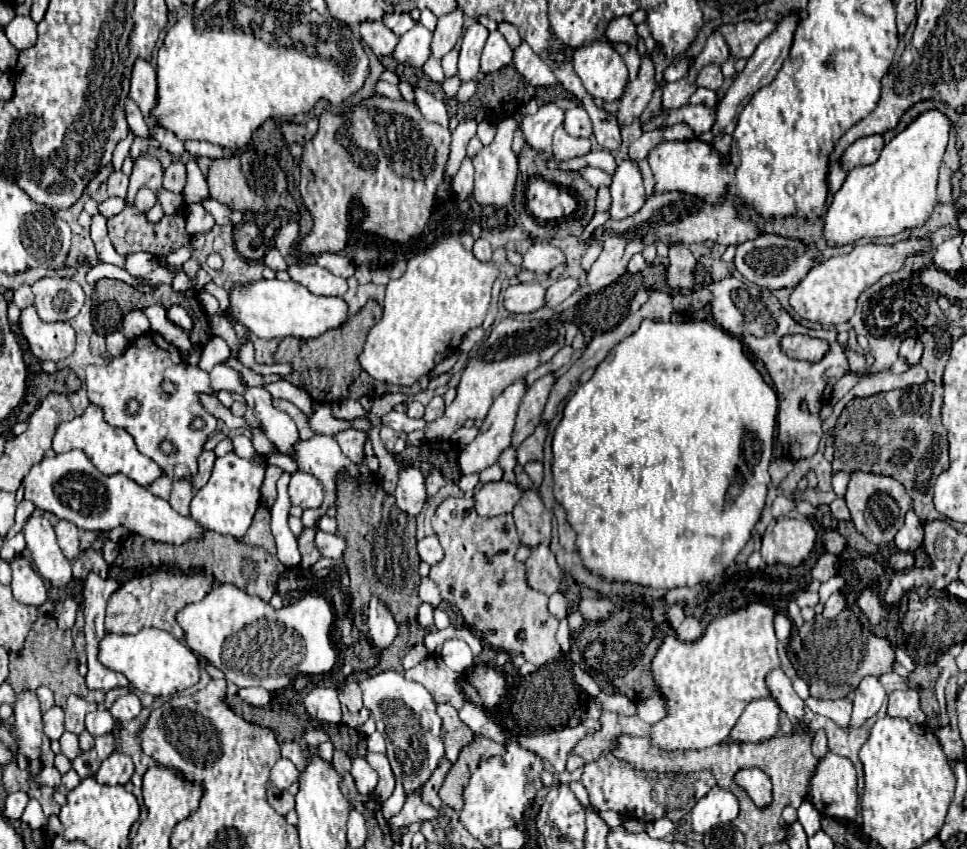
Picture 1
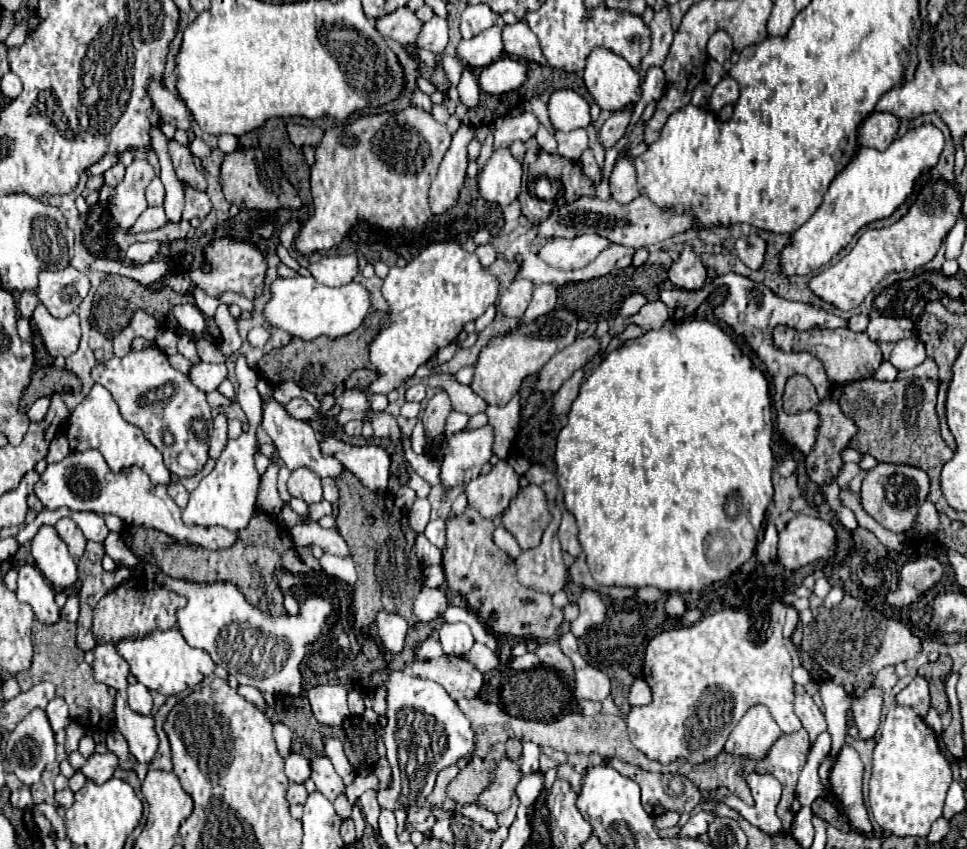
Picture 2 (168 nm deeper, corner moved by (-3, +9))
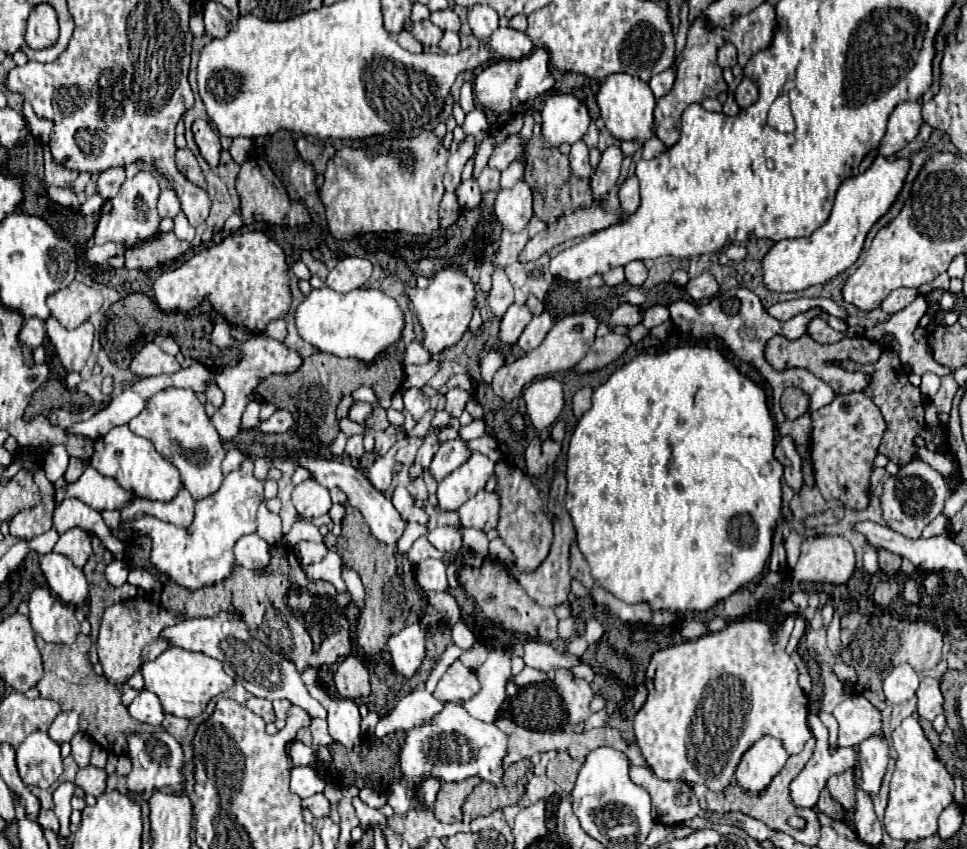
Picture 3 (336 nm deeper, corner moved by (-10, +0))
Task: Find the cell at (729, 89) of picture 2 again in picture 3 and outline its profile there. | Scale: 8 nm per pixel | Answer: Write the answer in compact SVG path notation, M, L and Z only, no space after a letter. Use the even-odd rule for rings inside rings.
M742 79L742 83L736 87L736 101L738 101L738 105L742 107L742 109L746 109L746 107L750 107L754 101L758 99L758 87L756 87L756 83L752 83L750 79Z

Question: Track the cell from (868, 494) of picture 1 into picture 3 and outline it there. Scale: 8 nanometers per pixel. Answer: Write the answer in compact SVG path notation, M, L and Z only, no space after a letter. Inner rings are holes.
M910 461L906 463L898 475L890 477L886 483L884 483L884 493L882 493L882 511L884 511L884 519L886 519L886 525L898 533L902 533L904 537L910 537L910 539L918 539L924 531L924 527L936 517L942 513L944 509L944 501L948 497L948 485L946 485L946 479L934 471L928 463L924 461Z

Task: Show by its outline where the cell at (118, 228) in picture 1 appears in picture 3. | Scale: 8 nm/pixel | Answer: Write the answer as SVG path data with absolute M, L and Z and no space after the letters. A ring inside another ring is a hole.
M172 231L160 233L146 247L126 249L126 267L128 269L136 269L136 267L138 269L152 269L160 263L176 259L178 255L182 255L190 249L192 249L192 245L188 241L180 241Z

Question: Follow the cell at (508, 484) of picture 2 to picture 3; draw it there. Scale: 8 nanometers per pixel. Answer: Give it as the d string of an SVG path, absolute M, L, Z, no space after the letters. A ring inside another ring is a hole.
M480 491L476 497L468 499L456 513L460 517L462 527L482 529L490 531L498 523L498 511L500 511L500 497L498 493Z

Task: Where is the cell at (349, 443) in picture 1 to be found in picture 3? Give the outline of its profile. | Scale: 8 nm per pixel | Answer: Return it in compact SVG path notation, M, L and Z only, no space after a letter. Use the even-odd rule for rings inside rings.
M354 435L354 437L348 439L348 443L346 443L346 451L344 451L344 455L346 455L348 459L360 459L360 457L364 455L362 437L364 437L364 435Z

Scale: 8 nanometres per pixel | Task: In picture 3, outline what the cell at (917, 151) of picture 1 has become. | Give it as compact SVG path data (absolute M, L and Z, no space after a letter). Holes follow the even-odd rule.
M878 155L862 175L842 181L832 207L834 211L820 229L816 229L810 237L804 239L782 239L774 243L770 251L762 257L764 287L774 293L800 291L812 285L826 283L848 267L852 267L862 253L868 231L896 201L908 167L910 161L906 159L888 161L886 157Z

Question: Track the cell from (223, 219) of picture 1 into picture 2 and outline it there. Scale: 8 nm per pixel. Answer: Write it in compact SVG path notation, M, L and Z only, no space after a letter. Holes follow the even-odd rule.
M171 140L171 142L169 142L169 156L171 156L173 166L175 166L175 172L177 172L177 176L179 176L179 180L181 180L183 184L189 184L191 188L201 190L201 192L207 190L207 180L205 180L205 176L195 168L193 156L191 156L191 152L187 150L187 146L181 146L181 144L177 144L175 140Z

